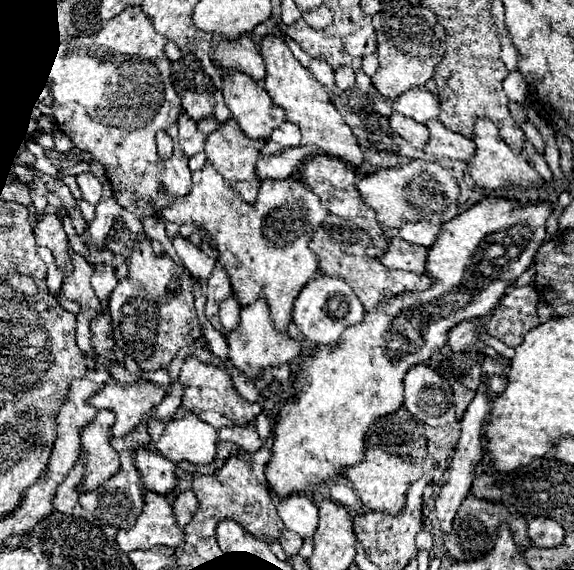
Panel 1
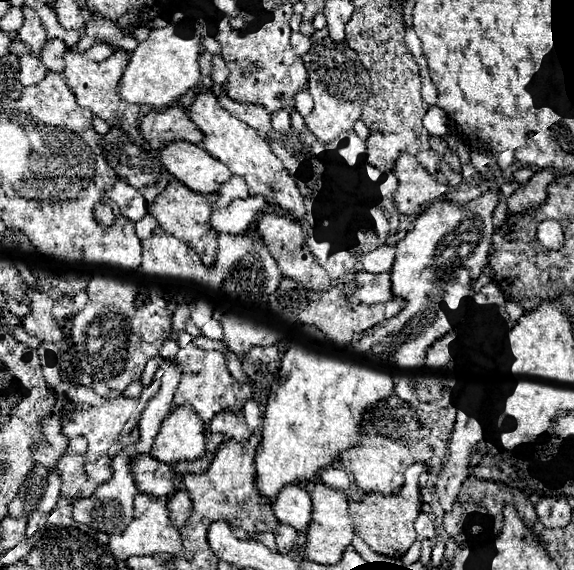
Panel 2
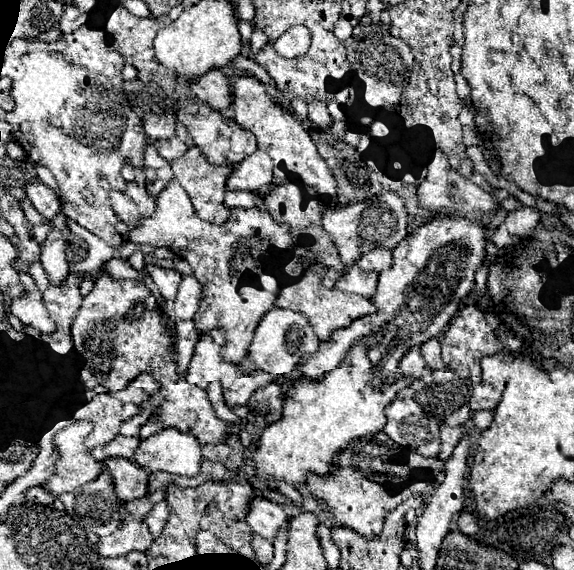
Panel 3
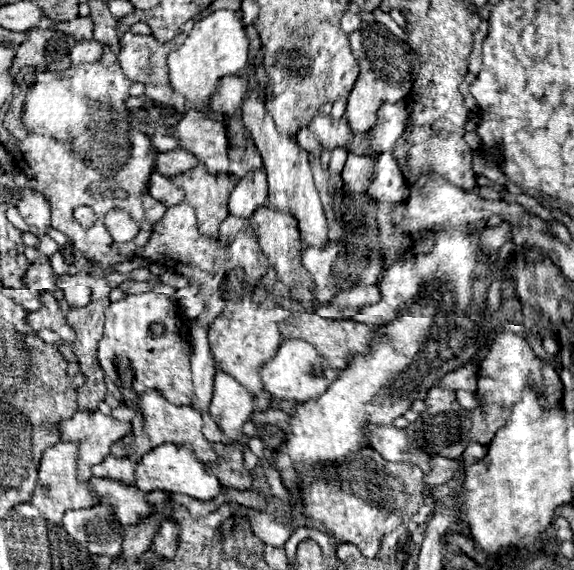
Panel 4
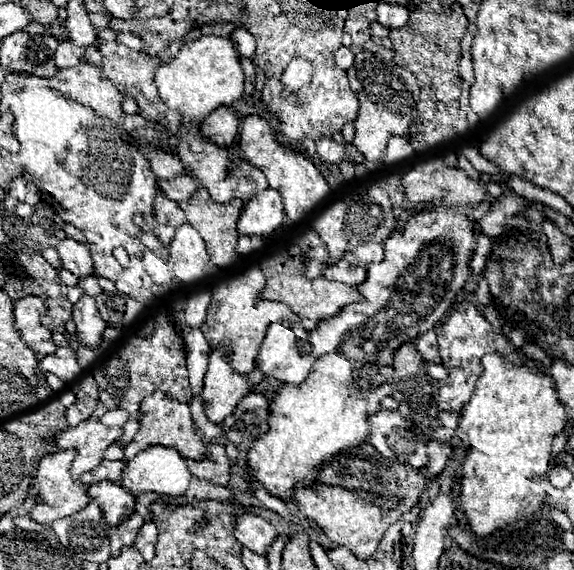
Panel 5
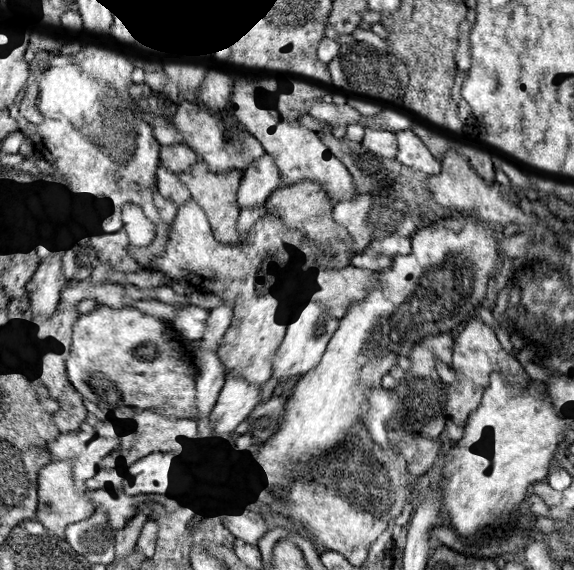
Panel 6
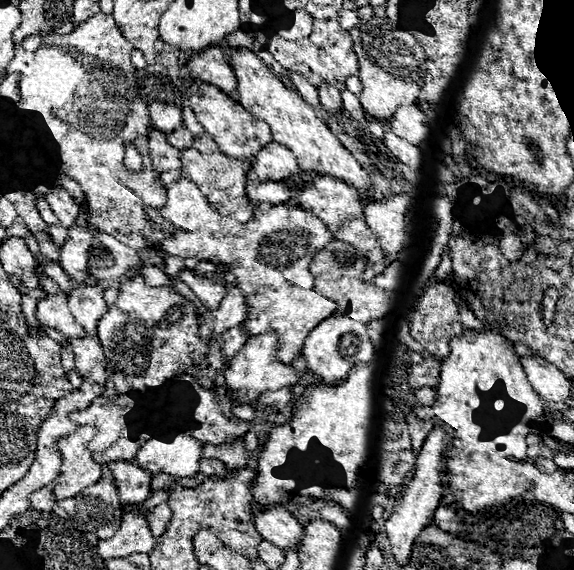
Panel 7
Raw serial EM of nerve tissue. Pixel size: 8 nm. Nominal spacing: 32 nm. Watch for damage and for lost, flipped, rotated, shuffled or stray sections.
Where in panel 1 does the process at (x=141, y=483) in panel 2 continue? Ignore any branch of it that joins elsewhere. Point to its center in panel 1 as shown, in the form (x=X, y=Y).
(x=159, y=474)

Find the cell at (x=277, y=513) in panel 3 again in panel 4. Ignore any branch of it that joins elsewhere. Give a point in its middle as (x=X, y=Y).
(x=270, y=531)

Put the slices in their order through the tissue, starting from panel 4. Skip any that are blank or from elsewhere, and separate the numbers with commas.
4, 6, 5, 3, 7, 1, 2

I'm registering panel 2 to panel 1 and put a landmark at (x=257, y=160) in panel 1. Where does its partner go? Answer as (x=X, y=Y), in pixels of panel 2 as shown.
(x=208, y=216)

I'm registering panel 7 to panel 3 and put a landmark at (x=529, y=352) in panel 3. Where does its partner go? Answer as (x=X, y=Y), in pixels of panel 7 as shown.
(x=496, y=335)

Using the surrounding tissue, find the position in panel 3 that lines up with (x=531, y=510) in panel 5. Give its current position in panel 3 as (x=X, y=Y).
(x=536, y=500)

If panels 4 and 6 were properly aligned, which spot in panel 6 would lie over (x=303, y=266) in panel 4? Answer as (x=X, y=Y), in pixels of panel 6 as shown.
(x=334, y=223)

